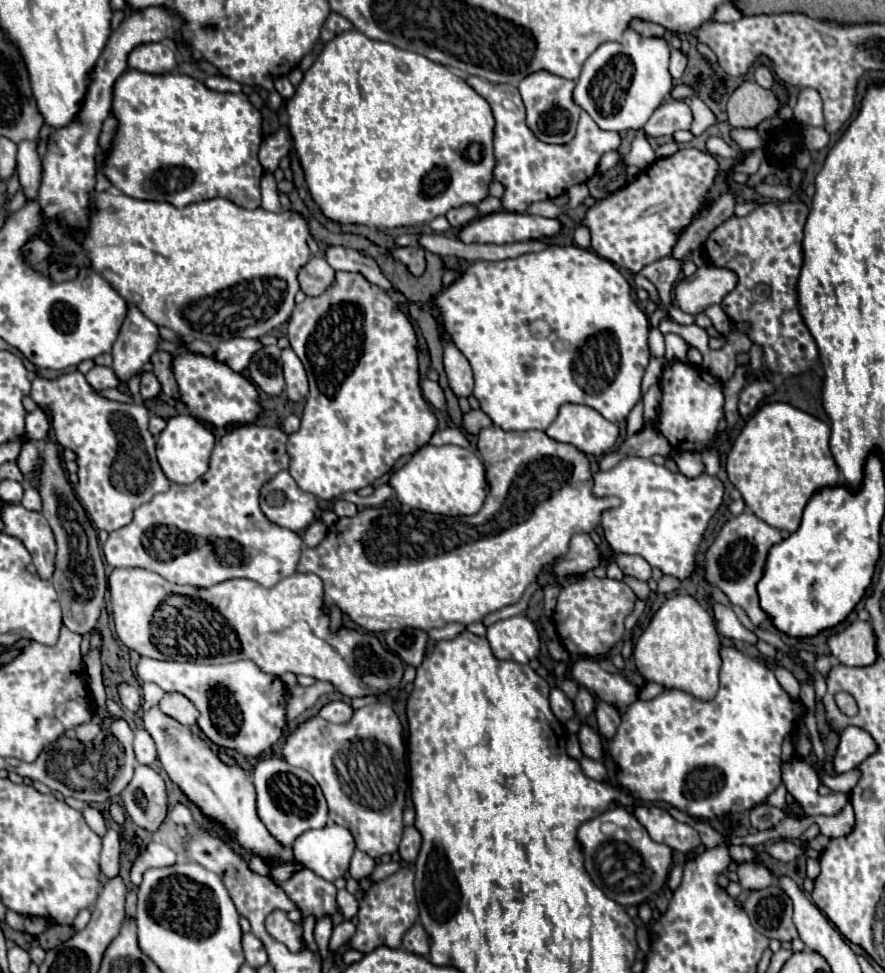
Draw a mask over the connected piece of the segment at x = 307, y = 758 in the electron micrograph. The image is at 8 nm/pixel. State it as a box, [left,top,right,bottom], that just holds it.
[281,700,409,858]

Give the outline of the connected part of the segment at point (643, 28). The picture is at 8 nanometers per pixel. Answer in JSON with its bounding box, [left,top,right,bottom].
[631,18,665,36]

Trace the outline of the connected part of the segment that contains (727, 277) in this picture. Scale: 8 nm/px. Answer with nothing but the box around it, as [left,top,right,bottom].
[675,266,737,314]

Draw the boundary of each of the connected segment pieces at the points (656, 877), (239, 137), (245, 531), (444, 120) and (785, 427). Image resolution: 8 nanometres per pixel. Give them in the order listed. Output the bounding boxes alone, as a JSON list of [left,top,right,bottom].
[[577,808,673,906],[101,68,263,210],[103,424,303,588],[285,30,495,228],[727,402,841,532]]

